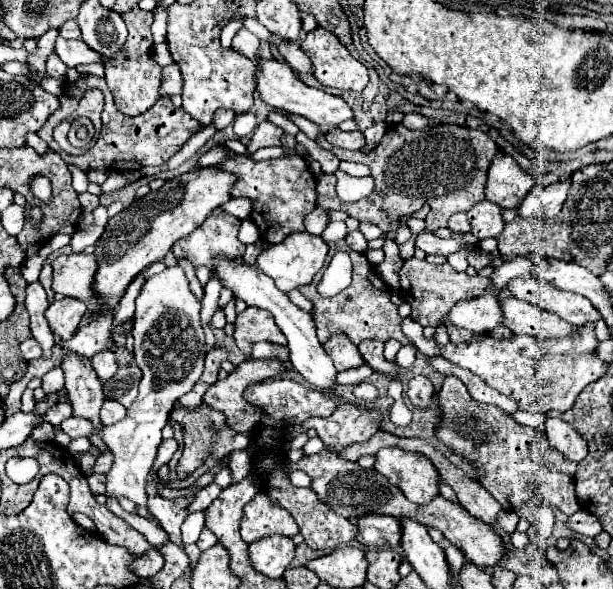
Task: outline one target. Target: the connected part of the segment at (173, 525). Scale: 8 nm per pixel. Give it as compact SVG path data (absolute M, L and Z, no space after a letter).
M154 473L148 475L148 489L146 489L146 493L148 493L148 509L150 509L150 513L162 523L162 527L164 527L164 531L168 533L170 541L176 543L178 547L184 550L185 546L182 542L180 526L189 514L184 507L186 507L188 501L193 501L197 493L190 493L186 495L184 499L164 499L156 493L152 475L154 475Z

